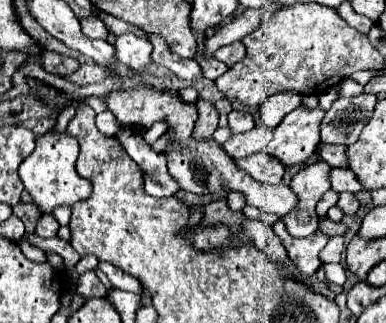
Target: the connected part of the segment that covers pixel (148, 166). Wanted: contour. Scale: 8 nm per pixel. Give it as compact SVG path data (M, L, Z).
M119 124L117 140L123 144L127 154L141 168L147 194L157 196L157 198L167 198L167 196L177 194L179 184L175 184L175 178L167 172L165 156L153 152L151 146L143 142L143 132L135 132L135 128L131 128L131 132L127 132L127 128L121 128L121 124Z

